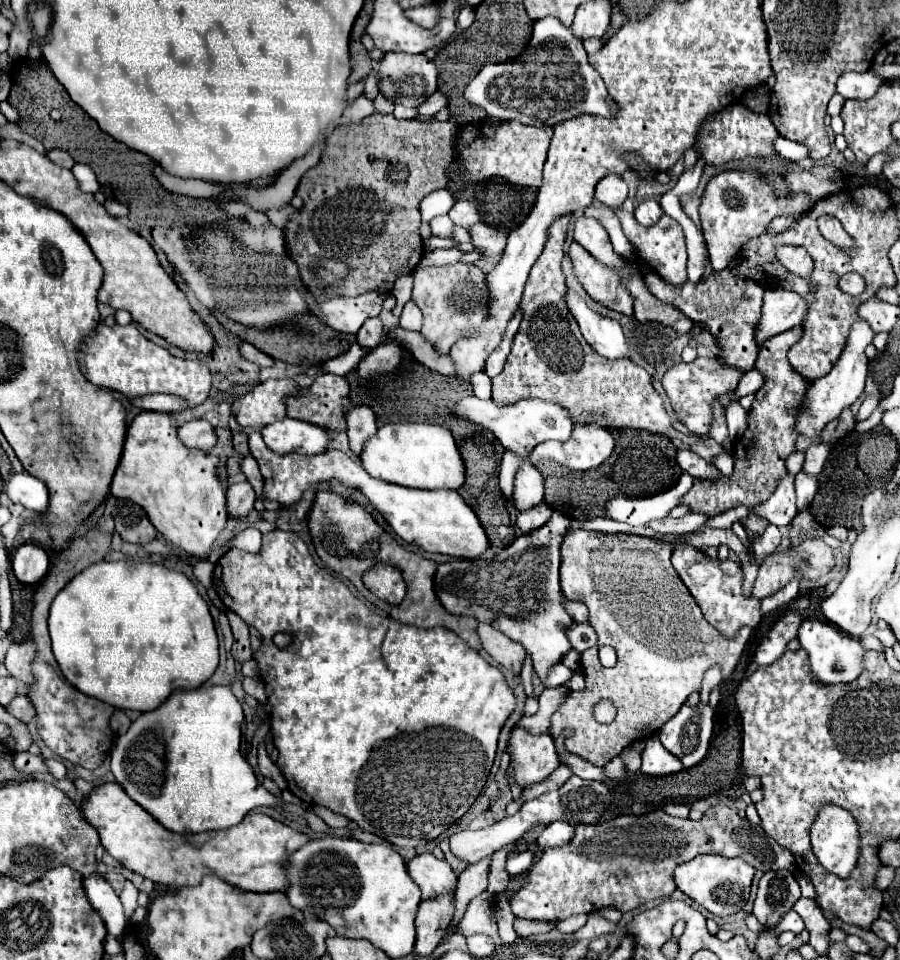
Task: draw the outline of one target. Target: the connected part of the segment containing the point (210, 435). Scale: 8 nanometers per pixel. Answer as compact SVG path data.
M204 419L184 423L178 429L178 439L184 443L184 447L198 449L204 453L208 453L216 445L216 433L214 433L212 425Z

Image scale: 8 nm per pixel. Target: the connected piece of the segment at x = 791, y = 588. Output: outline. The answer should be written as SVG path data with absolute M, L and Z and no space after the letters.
M792 581L784 589L780 589L778 593L762 599L762 615L770 615L774 611L788 607L796 599L796 595L798 595L798 581Z

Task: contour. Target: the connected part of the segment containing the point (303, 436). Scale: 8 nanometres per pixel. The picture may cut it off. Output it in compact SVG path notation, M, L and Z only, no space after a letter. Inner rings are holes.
M282 419L262 429L264 443L276 453L302 453L318 455L328 449L330 433L320 425L312 425L300 419Z

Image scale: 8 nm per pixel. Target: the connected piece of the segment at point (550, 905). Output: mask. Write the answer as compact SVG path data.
M728 805L710 807L700 821L672 817L662 809L650 811L646 815L620 815L600 825L578 825L572 841L564 847L544 849L542 857L528 871L528 885L514 893L510 899L512 913L520 919L534 921L562 921L570 915L592 913L602 907L616 907L626 913L652 899L672 895L676 891L674 869L676 865L694 859L696 855L724 855L724 857L742 857L748 865L760 871L774 869L792 869L794 857L788 849L782 849L772 837L762 833L760 825L752 825L748 819L742 819L736 809Z

